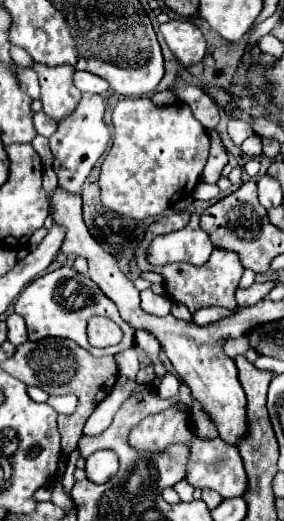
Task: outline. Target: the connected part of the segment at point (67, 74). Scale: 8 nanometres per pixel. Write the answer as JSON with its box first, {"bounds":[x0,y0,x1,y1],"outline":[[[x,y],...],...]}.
{"bounds":[31,62,81,120],"outline":[[[33,62],[31,66],[37,76],[39,76],[39,88],[41,88],[41,102],[43,102],[43,112],[51,116],[53,120],[61,120],[71,110],[75,110],[81,92],[73,86],[73,66],[45,66],[39,62]]]}

